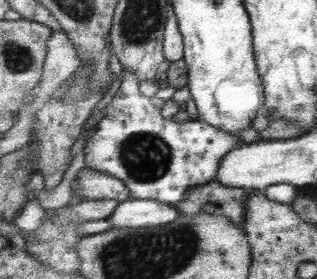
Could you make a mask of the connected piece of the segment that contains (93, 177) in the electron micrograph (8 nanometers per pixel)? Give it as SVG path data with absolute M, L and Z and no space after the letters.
M86 166L78 171L71 188L84 200L118 200L120 204L133 198L123 180Z

